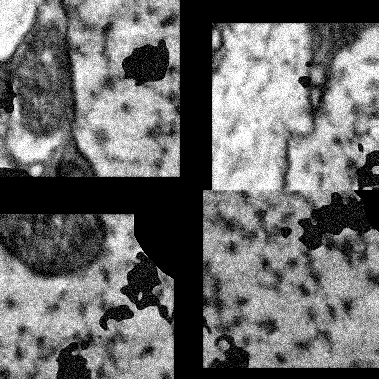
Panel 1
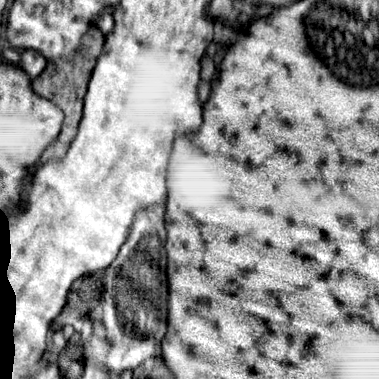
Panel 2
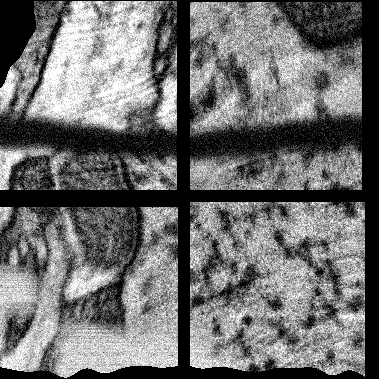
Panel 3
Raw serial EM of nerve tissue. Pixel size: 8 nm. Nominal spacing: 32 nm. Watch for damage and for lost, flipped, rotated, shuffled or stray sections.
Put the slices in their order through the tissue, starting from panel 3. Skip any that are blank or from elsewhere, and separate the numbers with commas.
3, 2, 1

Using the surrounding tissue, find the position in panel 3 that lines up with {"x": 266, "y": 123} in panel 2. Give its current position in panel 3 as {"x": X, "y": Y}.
{"x": 221, "y": 85}

